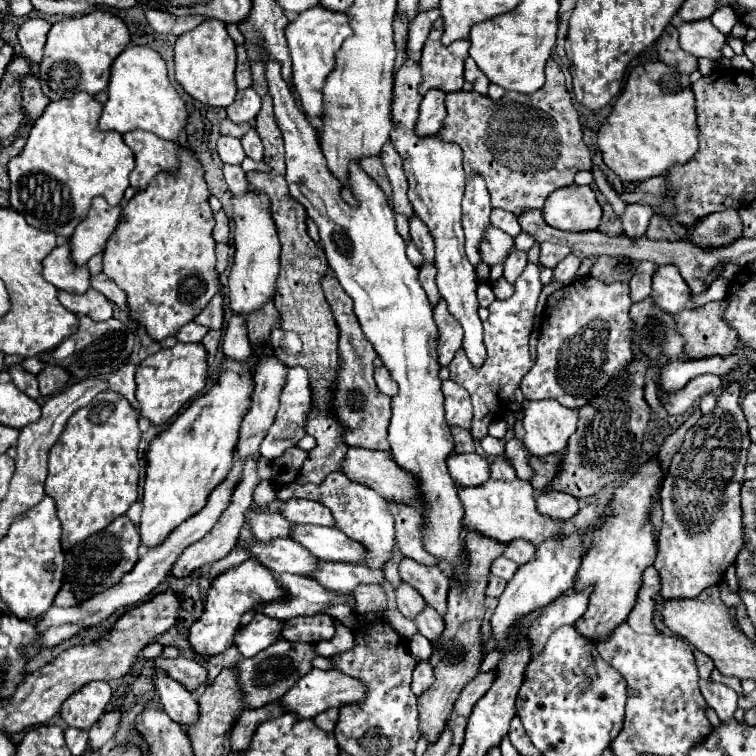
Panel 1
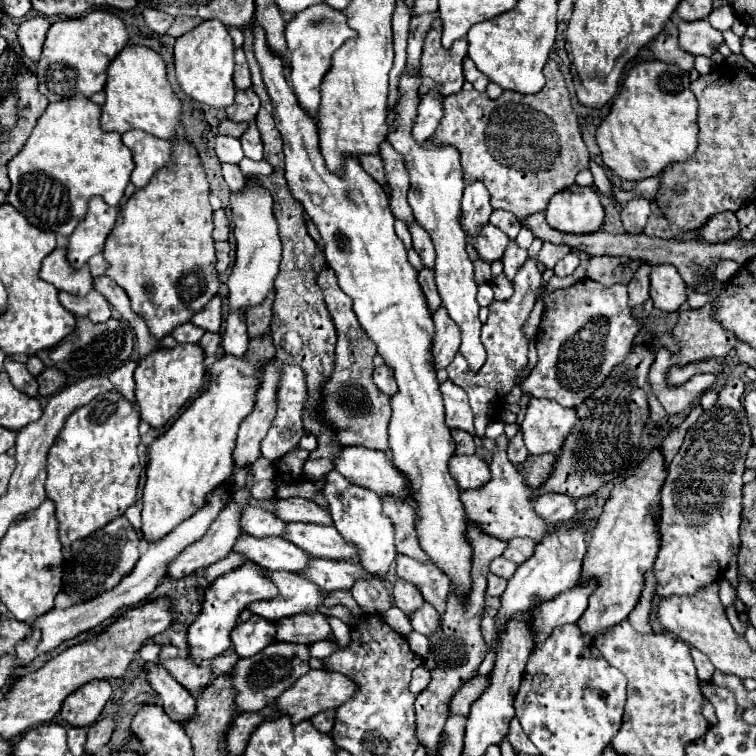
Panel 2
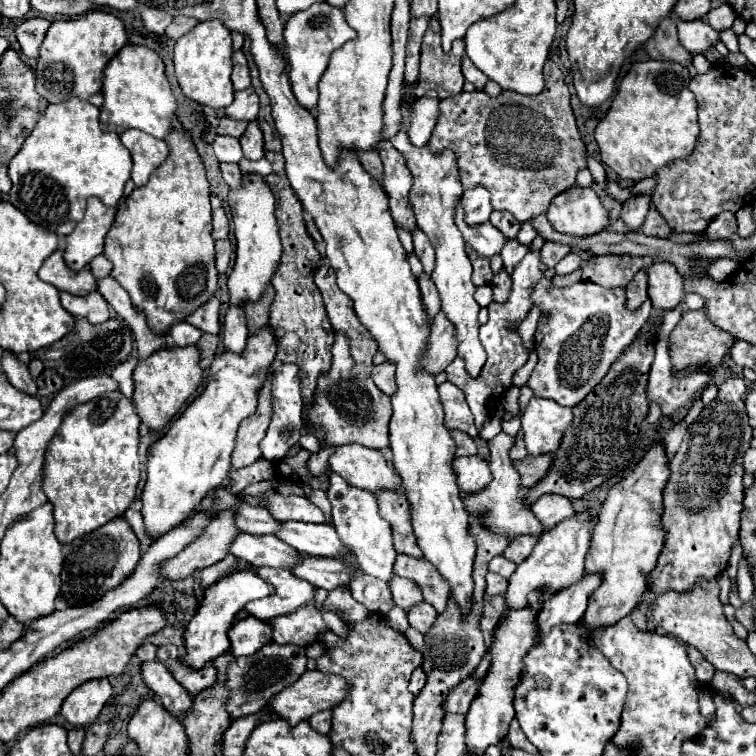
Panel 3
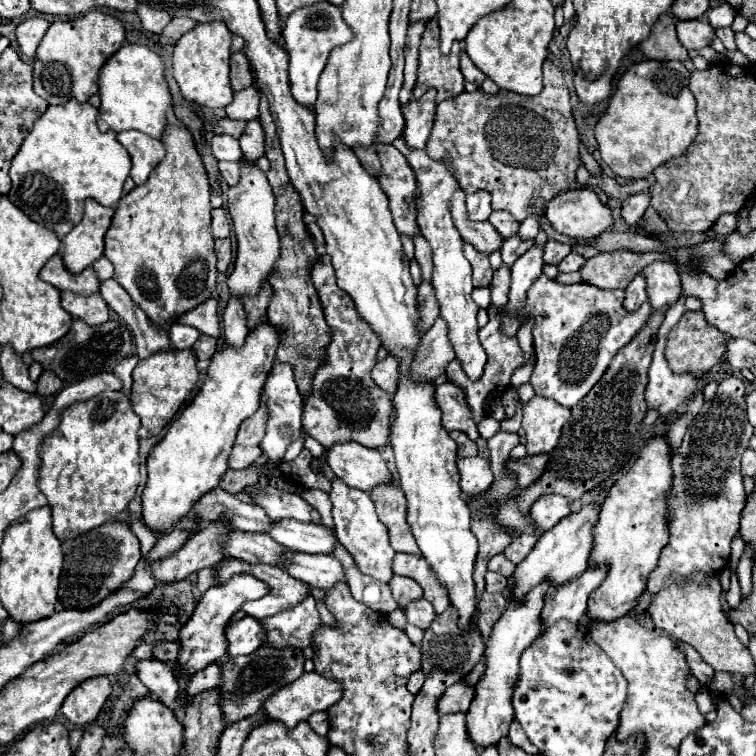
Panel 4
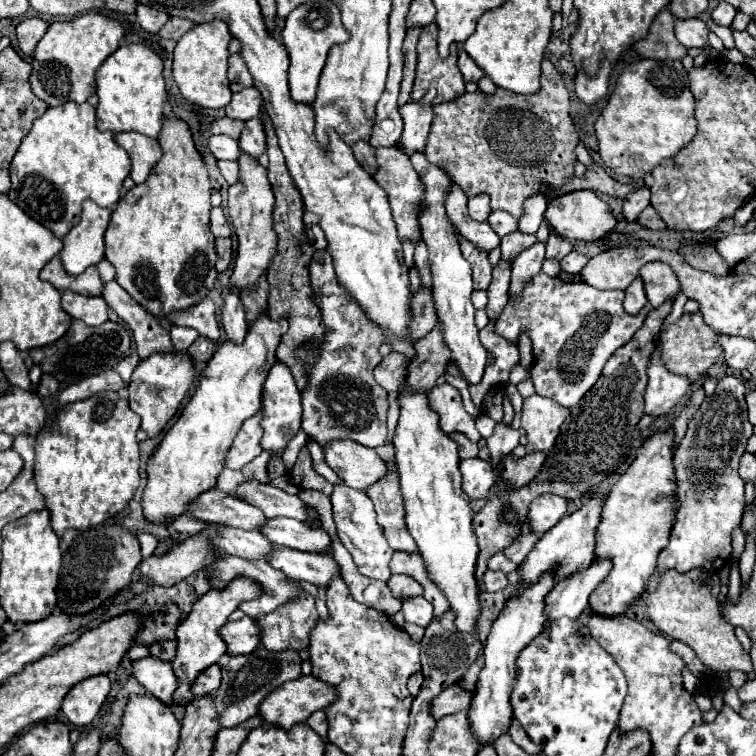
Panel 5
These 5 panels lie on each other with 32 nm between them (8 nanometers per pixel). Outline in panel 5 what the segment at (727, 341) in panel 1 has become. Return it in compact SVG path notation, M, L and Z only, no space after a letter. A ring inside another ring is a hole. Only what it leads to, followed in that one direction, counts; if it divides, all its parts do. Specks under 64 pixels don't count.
M700 312L682 314L680 320L668 324L664 328L664 332L658 336L660 358L670 372L686 376L692 384L696 384L720 356L720 348L716 348L716 336L718 334L714 334L712 328L708 328L708 324L704 324Z

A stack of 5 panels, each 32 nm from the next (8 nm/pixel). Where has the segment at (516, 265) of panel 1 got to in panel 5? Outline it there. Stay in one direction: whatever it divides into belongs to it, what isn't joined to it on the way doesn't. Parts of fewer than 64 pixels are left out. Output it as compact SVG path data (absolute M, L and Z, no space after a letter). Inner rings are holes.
M520 230L512 232L510 236L504 236L500 242L500 250L502 250L502 258L504 260L514 260L524 248L532 246L536 242L534 234L524 234Z

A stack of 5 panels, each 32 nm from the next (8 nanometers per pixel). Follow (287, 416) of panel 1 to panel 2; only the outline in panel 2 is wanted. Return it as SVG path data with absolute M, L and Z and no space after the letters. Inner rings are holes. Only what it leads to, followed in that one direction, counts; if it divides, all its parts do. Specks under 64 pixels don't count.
M280 364L280 384L276 390L276 416L272 420L272 426L262 440L262 456L270 462L280 460L284 454L294 450L304 436L304 426L302 426L302 410L306 404L306 376L300 366L296 364Z

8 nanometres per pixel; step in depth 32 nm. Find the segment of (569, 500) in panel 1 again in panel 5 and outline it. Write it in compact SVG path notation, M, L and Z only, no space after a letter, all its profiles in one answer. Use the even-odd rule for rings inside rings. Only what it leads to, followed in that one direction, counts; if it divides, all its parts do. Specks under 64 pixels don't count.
M544 494L536 500L532 500L532 504L528 506L528 524L532 528L532 532L536 534L544 534L548 532L562 516L566 516L568 510L568 502L560 496L552 496L552 494Z

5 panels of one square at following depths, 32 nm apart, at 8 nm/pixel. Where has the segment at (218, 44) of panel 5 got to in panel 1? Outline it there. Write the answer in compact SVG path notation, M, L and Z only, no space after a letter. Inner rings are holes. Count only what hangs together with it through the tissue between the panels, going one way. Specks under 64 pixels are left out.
M204 20L194 30L178 36L174 44L174 62L176 62L176 80L194 100L214 106L226 108L232 104L236 96L234 68L236 68L236 44L226 32L226 24L220 20Z

